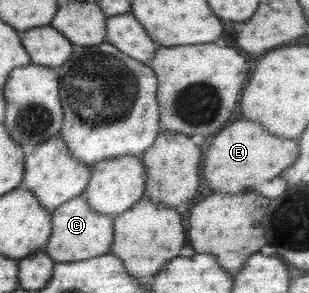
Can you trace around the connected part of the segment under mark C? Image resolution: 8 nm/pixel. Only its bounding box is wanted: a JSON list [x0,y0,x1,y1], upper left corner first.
[43,198,114,263]

